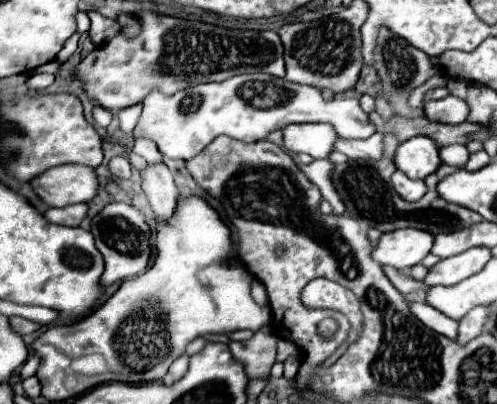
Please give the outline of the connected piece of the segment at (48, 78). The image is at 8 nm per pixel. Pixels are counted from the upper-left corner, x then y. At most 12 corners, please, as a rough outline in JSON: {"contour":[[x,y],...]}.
{"contour":[[33,74],[27,80],[31,88],[47,88],[53,74]]}

